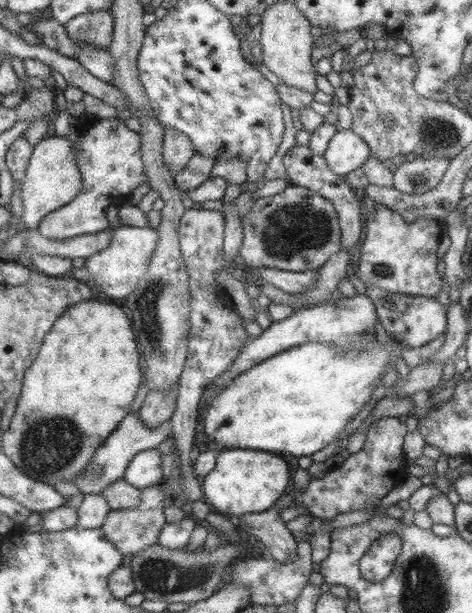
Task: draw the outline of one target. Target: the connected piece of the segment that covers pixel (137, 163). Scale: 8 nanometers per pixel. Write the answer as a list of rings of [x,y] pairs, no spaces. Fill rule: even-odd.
[[[99,109],[99,115],[78,120],[80,138],[73,142],[73,158],[81,172],[81,189],[73,200],[61,208],[49,212],[39,220],[35,231],[51,240],[63,240],[74,236],[95,234],[111,228],[106,220],[105,208],[121,194],[131,194],[134,188],[149,182],[145,176],[145,164],[141,160],[141,138],[129,130],[116,116]]]

